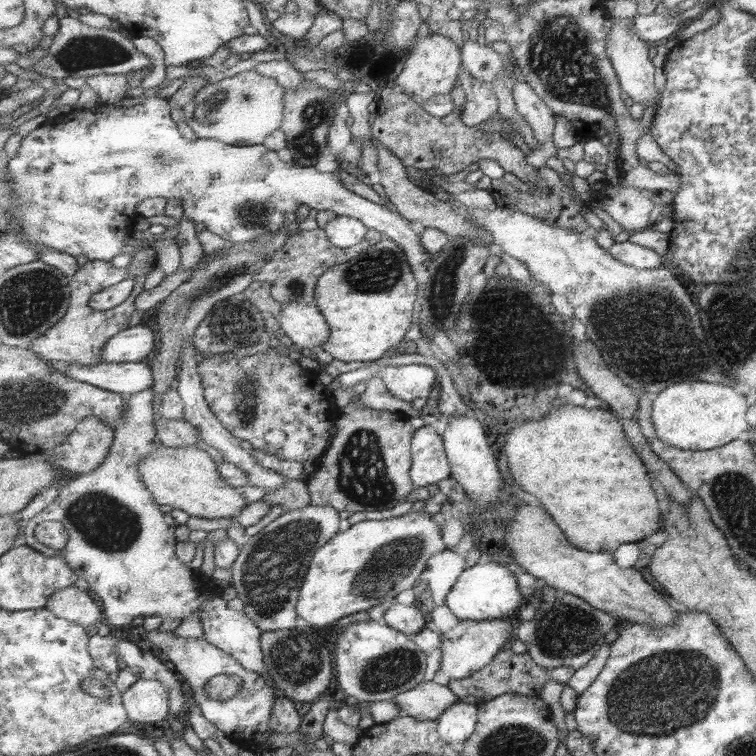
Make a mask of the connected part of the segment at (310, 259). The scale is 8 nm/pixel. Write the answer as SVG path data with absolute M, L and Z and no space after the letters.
M324 228L311 231L300 231L299 234L290 236L287 244L275 252L275 256L257 272L255 281L261 281L269 286L270 295L274 300L283 303L301 302L316 304L315 293L318 280L329 268L349 262L351 259L365 252L371 242L363 240L351 248L339 248L335 246Z

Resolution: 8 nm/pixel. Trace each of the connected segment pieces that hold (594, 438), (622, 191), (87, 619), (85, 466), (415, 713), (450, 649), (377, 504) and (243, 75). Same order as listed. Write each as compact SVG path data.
M569 404L567 406L561 406L556 412L553 412L551 416L546 415L541 419L541 422L539 422L539 420L525 421L525 424L521 423L521 425L515 425L515 427L503 437L505 438L505 442L501 442L502 451L507 456L508 466L514 480L517 480L517 482L523 486L523 490L535 494L535 496L543 502L543 506L547 508L547 512L559 522L559 526L563 526L563 532L565 532L567 538L579 549L614 553L617 548L625 543L638 543L659 532L659 522L664 520L664 505L662 505L659 500L658 494L660 488L656 485L653 475L648 470L645 470L646 464L643 462L641 456L639 456L638 451L631 445L629 438L625 436L622 419L617 420L612 410L589 410L585 407Z
M606 184L602 189L606 189L609 194L607 198L601 199L601 208L605 210L613 220L615 220L623 230L627 232L635 232L645 230L651 227L651 212L655 210L655 202L652 197L653 190L637 190L631 186L611 186Z
M74 585L52 594L46 607L59 618L91 630L100 625L103 618L101 606L89 596L88 589L81 590Z
M88 418L67 437L63 444L57 445L50 452L53 452L53 460L57 466L70 470L78 476L83 476L105 462L114 443L114 434L115 429L111 425L102 422L99 418Z
M423 681L417 688L398 694L393 700L401 709L401 716L419 720L438 721L445 710L457 704L460 698L447 685Z
M516 617L487 620L487 621L460 621L450 631L442 633L443 638L443 662L440 670L451 678L469 678L479 670L491 664L495 660L499 651L507 648L512 642L515 632Z
M356 403L335 411L335 426L339 432L318 461L315 474L307 480L311 504L332 506L350 514L395 508L415 489L410 471L412 440L417 429L403 414L375 411Z
M250 69L240 72L239 74L227 77L217 83L207 84L198 93L191 102L185 104L183 112L186 117L187 124L194 132L201 136L201 126L204 115L211 114L211 126L215 126L215 130L211 130L210 139L219 140L236 146L254 146L264 144L271 133L277 129L281 129L283 121L286 120L286 94L287 88L283 87L275 78L266 77L261 73Z

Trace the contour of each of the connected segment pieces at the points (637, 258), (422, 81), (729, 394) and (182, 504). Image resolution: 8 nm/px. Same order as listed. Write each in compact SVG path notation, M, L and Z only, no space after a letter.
M629 241L616 242L609 248L609 251L619 261L638 269L658 269L663 264L663 255Z
M431 31L429 36L419 40L415 50L411 50L403 70L396 78L395 86L423 104L439 94L453 92L462 67L462 47L453 38Z
M677 382L657 394L652 405L652 418L659 438L683 450L713 450L741 438L750 428L747 422L749 400L733 385L711 382Z
M160 440L151 454L143 457L140 474L142 482L155 496L155 502L168 504L189 513L190 516L203 518L218 518L223 522L237 516L247 508L247 500L241 491L230 486L219 473L219 465L202 445L189 447L170 447Z

